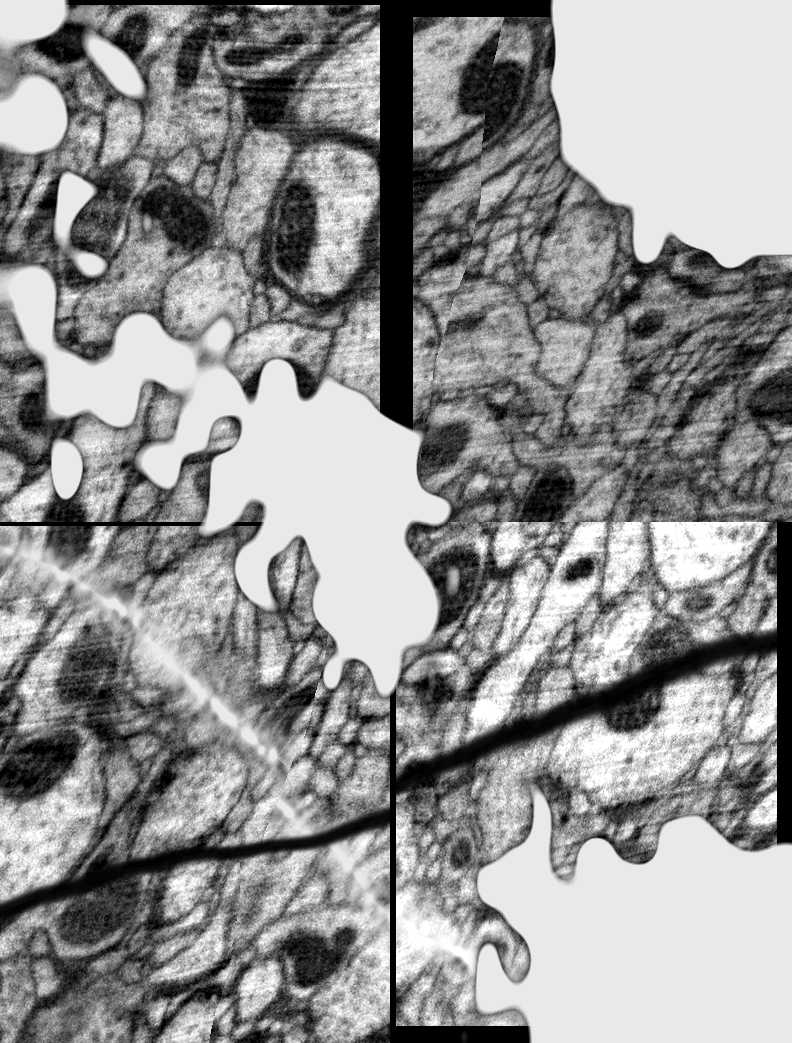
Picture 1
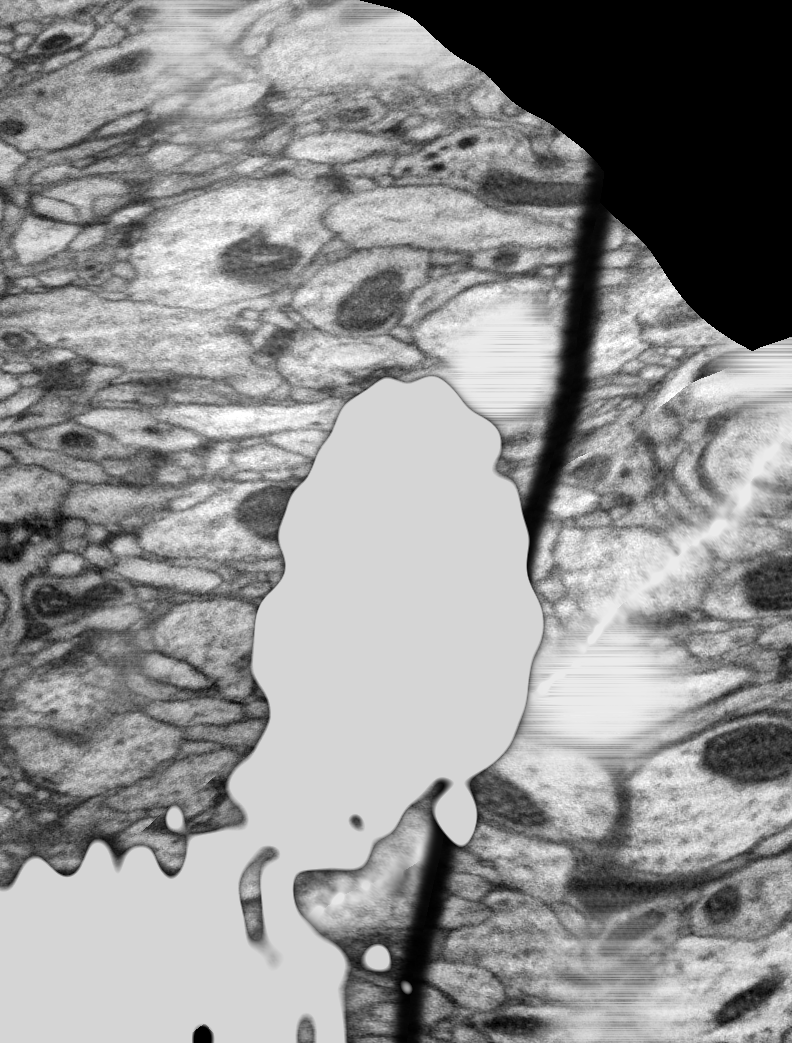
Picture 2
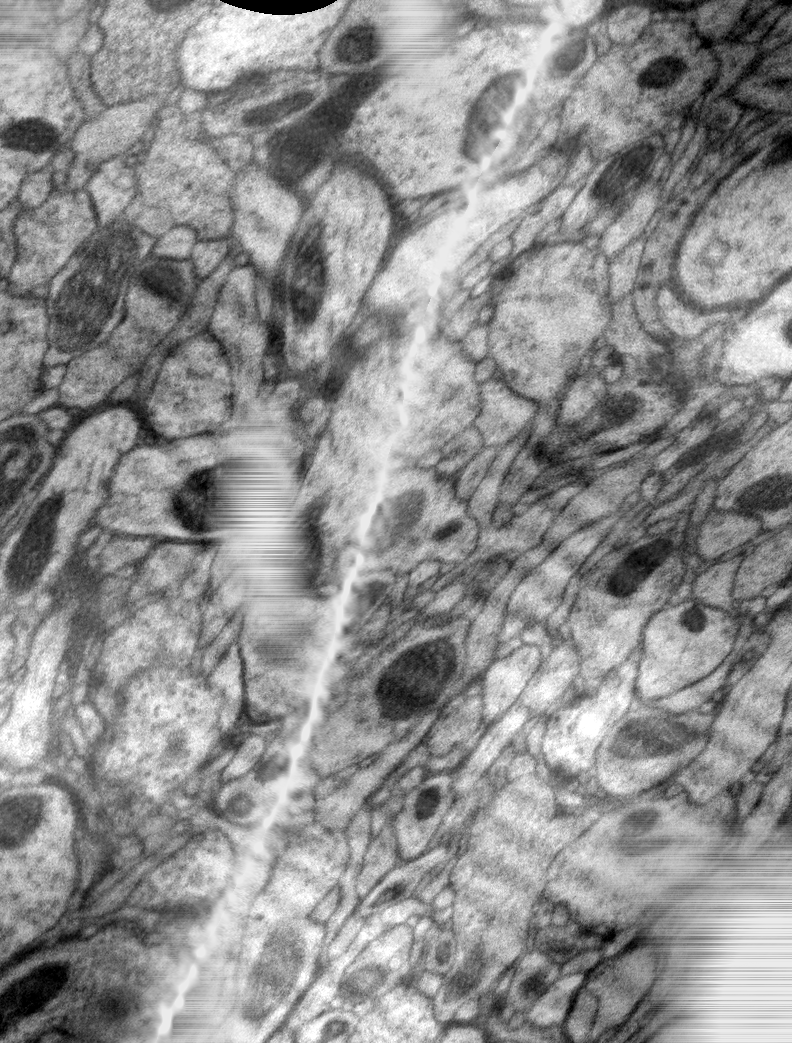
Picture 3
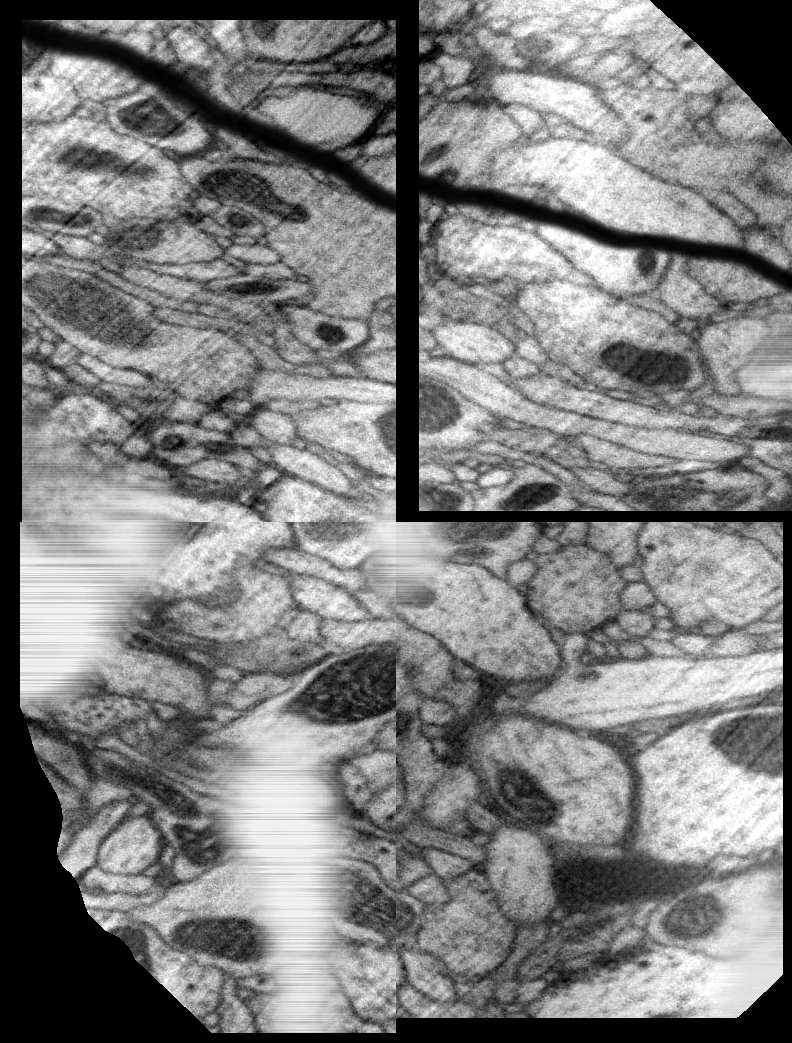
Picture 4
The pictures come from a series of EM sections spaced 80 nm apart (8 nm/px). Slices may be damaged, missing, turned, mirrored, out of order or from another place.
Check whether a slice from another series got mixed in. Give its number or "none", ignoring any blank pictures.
none

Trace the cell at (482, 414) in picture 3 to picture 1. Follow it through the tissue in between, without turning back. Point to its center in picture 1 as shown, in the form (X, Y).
(563, 344)

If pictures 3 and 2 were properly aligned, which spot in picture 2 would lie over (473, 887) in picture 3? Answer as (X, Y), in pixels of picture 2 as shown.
(101, 350)

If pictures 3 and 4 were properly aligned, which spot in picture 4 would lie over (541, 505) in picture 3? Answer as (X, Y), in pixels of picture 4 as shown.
(614, 459)

